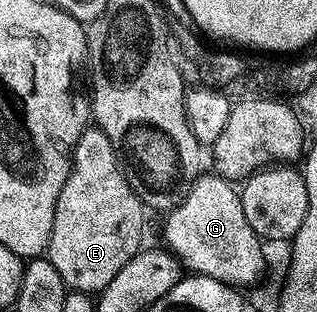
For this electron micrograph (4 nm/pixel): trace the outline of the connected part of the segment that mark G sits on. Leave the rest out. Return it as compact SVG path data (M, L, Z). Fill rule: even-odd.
M208 171L197 176L188 187L188 194L164 221L164 241L172 248L168 248L171 256L189 274L218 279L233 287L254 284L264 271L265 246L250 223L246 223L237 186Z

